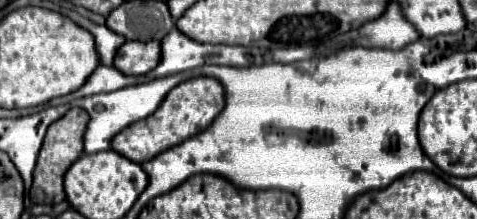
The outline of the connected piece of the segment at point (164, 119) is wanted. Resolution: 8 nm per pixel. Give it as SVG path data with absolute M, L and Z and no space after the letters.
M197 76L191 78L179 86L175 86L163 100L163 104L145 120L139 120L131 126L127 126L115 140L111 140L111 148L119 152L121 156L127 156L129 160L143 164L147 160L153 160L157 154L181 144L183 140L203 132L213 124L213 120L221 114L225 108L225 90L223 84L209 76Z

